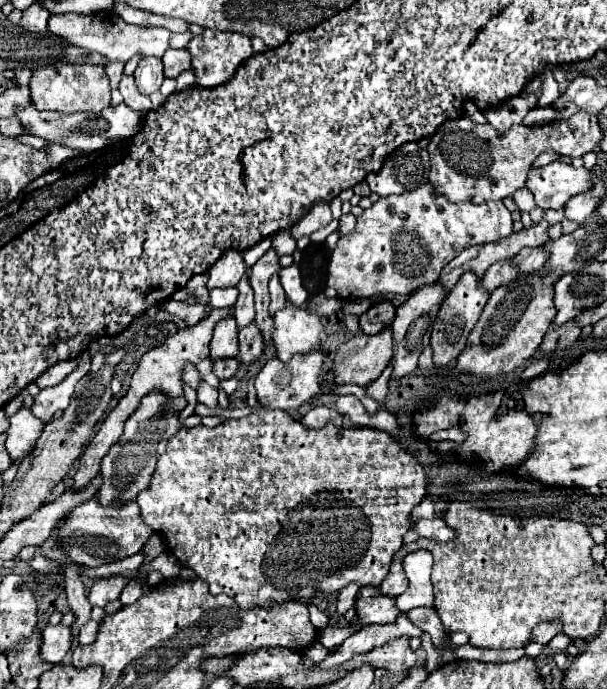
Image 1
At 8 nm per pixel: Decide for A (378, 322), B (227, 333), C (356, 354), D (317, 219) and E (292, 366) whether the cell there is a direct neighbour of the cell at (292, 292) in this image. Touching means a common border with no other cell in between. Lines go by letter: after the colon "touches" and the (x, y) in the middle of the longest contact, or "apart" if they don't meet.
A: apart
B: apart
C: apart
D: apart
E: apart

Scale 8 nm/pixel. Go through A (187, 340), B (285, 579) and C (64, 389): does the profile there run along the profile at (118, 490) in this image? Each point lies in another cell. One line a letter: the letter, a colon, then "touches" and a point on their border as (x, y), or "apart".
A: touches (126, 421)
B: touches (156, 464)
C: apart

